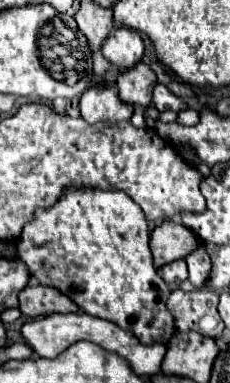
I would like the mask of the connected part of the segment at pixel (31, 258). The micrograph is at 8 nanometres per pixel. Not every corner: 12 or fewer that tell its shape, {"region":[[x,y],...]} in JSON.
{"region":[[71,189],[17,239],[41,285],[169,343],[169,285],[123,191]]}

